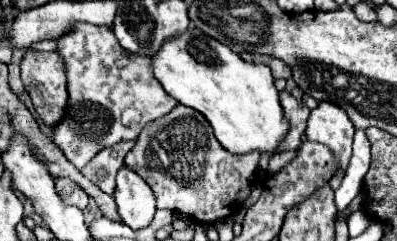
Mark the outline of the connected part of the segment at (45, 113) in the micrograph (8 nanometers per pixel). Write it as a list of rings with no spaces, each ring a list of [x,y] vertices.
[[[26,50],[22,62],[22,82],[32,98],[36,114],[46,126],[54,126],[66,108],[66,74],[56,52]]]

